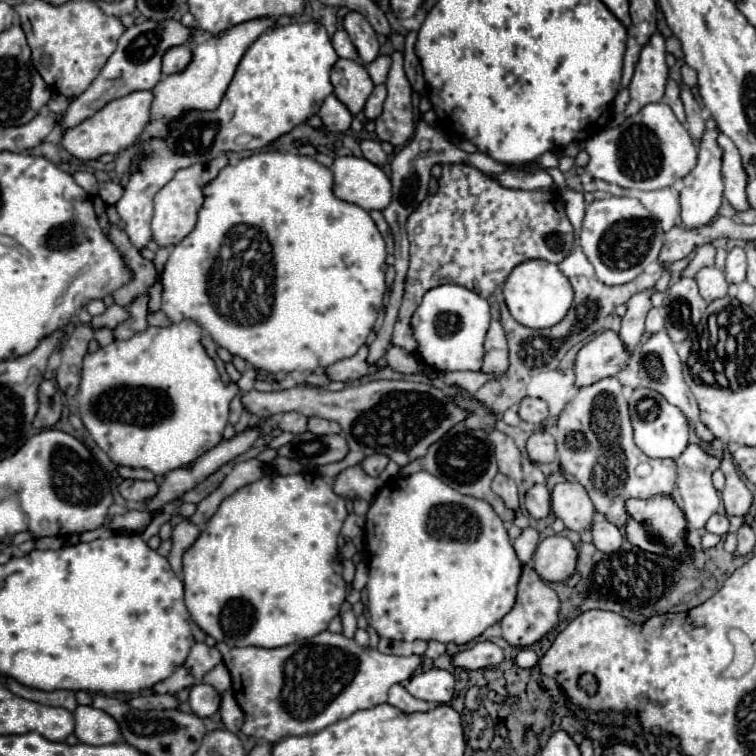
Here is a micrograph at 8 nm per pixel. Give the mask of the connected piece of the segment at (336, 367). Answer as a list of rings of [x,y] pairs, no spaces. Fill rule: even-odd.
[[[362,345],[356,355],[330,365],[324,373],[328,375],[330,381],[354,381],[354,379],[366,377],[376,371],[376,367],[370,367],[366,363],[366,355],[368,355],[368,347]]]

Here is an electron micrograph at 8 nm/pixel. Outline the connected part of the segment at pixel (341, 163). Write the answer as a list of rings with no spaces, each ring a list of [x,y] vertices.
[[[336,157],[332,165],[334,195],[360,205],[366,211],[384,209],[392,201],[392,185],[386,173],[364,157]]]

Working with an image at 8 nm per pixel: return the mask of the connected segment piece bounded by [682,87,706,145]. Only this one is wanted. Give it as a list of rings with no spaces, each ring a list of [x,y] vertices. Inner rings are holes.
[[[682,87],[682,101],[684,101],[684,109],[686,109],[686,129],[690,131],[694,143],[698,145],[702,141],[704,129],[706,129],[706,121],[700,115],[700,105],[696,103],[694,95],[690,93],[690,87]]]

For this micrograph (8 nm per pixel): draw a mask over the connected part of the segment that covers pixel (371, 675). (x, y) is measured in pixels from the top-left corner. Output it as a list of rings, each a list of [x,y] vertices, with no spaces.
[[[322,631],[310,639],[296,641],[278,649],[264,647],[228,647],[226,643],[216,643],[222,653],[224,665],[232,675],[232,695],[244,713],[242,733],[264,739],[268,743],[278,743],[290,735],[312,735],[324,727],[350,717],[354,711],[370,709],[386,703],[388,689],[394,683],[408,681],[420,667],[418,655],[384,655],[378,649],[360,647],[354,639],[346,639],[342,633]]]

